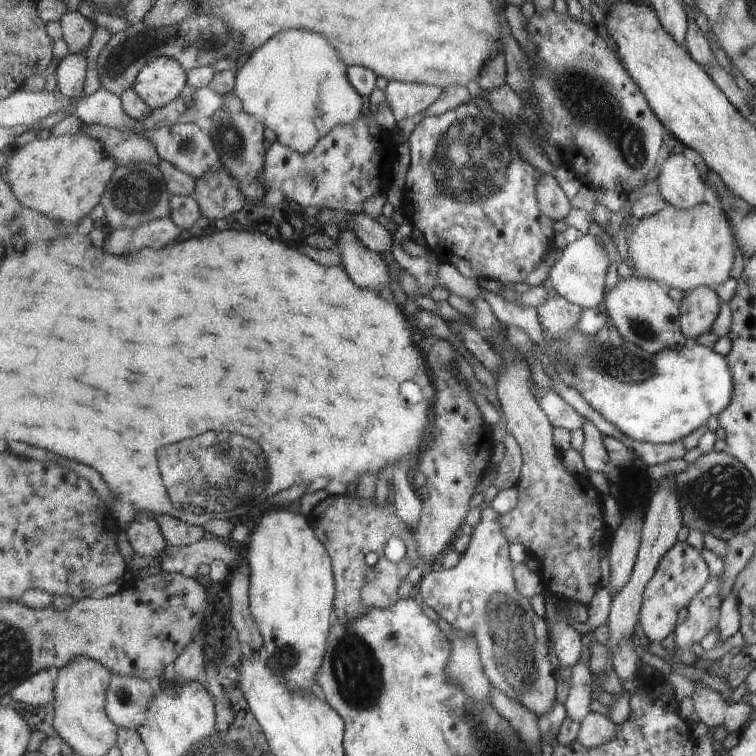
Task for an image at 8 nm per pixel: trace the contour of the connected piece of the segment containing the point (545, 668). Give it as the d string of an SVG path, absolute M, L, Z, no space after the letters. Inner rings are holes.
M490 504L482 506L482 517L474 527L470 543L460 556L460 562L452 567L443 565L429 569L421 576L417 589L422 600L440 618L452 625L456 632L470 636L476 643L480 652L481 666L493 687L498 687L511 699L518 699L539 718L551 710L556 696L556 682L552 676L550 666L550 642L548 642L548 628L544 620L536 616L530 608L530 602L516 590L512 578L512 562L508 558L508 539L501 532L501 524L497 522L497 512Z

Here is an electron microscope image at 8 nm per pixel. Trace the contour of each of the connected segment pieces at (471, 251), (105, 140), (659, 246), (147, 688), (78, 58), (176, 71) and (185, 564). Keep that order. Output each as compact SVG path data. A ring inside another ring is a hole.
M468 102L464 105L459 105L456 109L448 110L442 115L429 115L423 119L409 138L410 156L412 163L406 176L406 185L404 186L403 202L401 211L404 217L410 221L410 224L417 228L423 235L426 241L427 248L435 255L439 265L450 264L454 266L462 277L470 279L478 279L484 285L491 285L492 288L500 294L506 301L517 304L519 294L516 288L512 288L516 282L522 283L522 280L528 276L528 272L534 270L536 262L542 258L542 254L546 252L548 244L552 242L552 220L547 218L538 209L538 204L535 198L535 185L543 175L541 171L533 168L523 157L520 157L514 134L511 130L510 118L496 113L489 106L479 102Z
M84 124L84 132L87 136L99 141L110 157L113 157L118 166L128 164L154 164L160 165L162 158L157 152L156 146L143 135L120 131L107 125Z
M704 202L694 209L682 210L668 204L657 214L638 219L631 226L626 244L630 260L634 263L632 274L637 278L654 280L685 295L701 287L715 288L730 277L732 260L735 260L735 256L732 256L732 236L728 228L728 220L716 205Z
M114 675L113 684L109 691L109 716L118 727L136 729L142 727L147 720L148 708L154 701L156 691L150 681L128 677L123 675Z
M86 51L81 54L68 53L56 70L58 91L68 99L81 98L84 94L84 82L88 80L88 58Z
M162 55L154 59L137 77L135 92L154 110L170 105L186 87L186 72L181 64Z
M215 537L213 540L201 539L192 545L184 547L167 547L160 556L162 570L193 577L198 570L204 570L211 563L221 561L227 568L237 563L238 556L226 544Z

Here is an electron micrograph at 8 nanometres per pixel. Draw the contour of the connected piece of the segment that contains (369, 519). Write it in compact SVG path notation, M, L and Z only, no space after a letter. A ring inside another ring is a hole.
M354 488L348 496L332 495L314 507L310 518L314 522L314 535L326 542L330 559L334 558L333 574L338 574L338 619L344 626L364 617L369 609L378 606L386 609L398 601L398 586L412 568L412 562L420 563L415 546L414 531L406 527L395 514L393 504L388 500L378 505L375 497L360 498ZM392 536L400 537L406 545L406 555L396 563L384 556L383 549Z

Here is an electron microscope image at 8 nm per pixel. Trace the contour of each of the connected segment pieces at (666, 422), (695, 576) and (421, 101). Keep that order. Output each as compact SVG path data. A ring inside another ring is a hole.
M576 326L572 331L569 331L562 339L553 340L549 338L544 332L543 336L548 343L548 347L544 348L544 354L547 354L554 366L559 361L566 361L565 363L568 366L568 370L572 372L572 375L575 375L575 386L582 397L585 398L586 402L598 413L601 413L606 421L616 425L618 429L624 435L633 439L634 441L646 441L648 443L663 443L663 444L671 444L674 442L678 442L679 440L683 440L686 436L692 434L701 428L703 425L706 425L711 416L718 417L719 414L722 414L724 410L728 406L730 406L731 401L734 398L735 392L735 382L733 379L733 372L731 371L731 367L729 366L729 362L724 355L718 354L717 351L710 349L709 347L701 346L700 343L692 343L691 347L686 347L683 350L662 350L662 353L657 353L656 355L650 355L648 352L642 351L640 347L635 346L634 344L625 342L624 339L621 338L620 334L617 332L614 326L612 328L603 327L596 335L584 335L579 330L578 326Z
M677 541L660 560L653 578L644 590L640 613L640 626L644 636L651 642L661 642L668 634L672 634L678 622L678 612L688 606L692 598L706 585L708 578L711 577L708 576L708 568L700 552Z
M388 81L384 92L392 115L398 122L427 111L440 99L442 89L433 85Z

